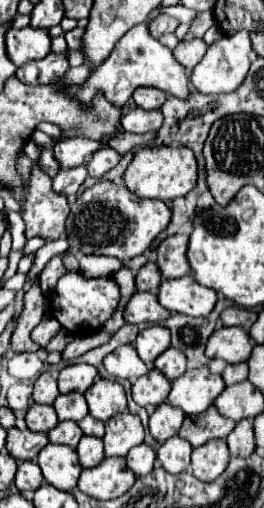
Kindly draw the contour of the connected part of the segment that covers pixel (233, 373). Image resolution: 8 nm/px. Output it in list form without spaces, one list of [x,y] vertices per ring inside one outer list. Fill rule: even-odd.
[[[236,363],[236,365],[226,365],[226,369],[222,371],[222,377],[226,381],[226,385],[234,385],[240,383],[248,377],[248,363]]]

